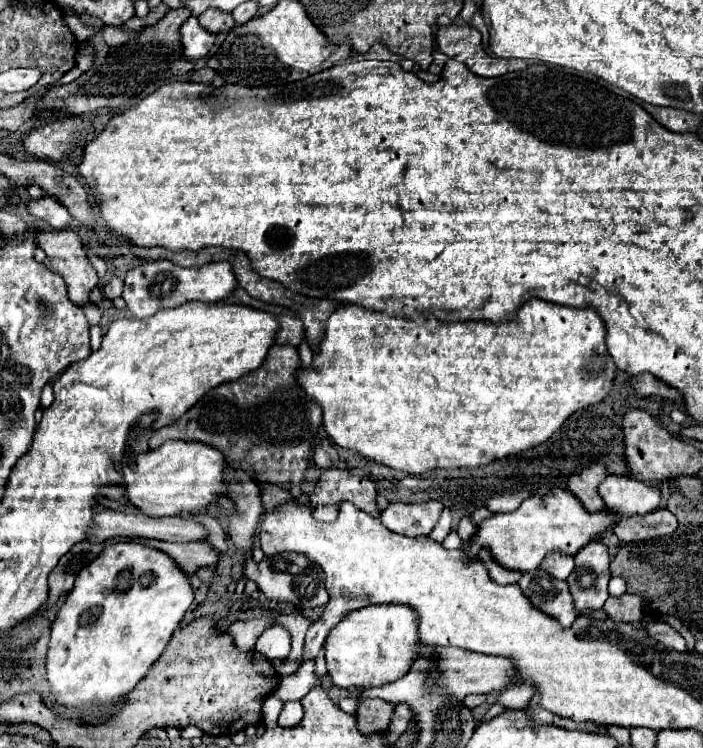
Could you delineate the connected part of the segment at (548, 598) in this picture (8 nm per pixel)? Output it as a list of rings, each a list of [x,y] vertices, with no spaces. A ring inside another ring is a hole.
[[[536,568],[522,574],[518,586],[530,598],[530,602],[536,604],[536,608],[560,620],[564,628],[568,628],[576,620],[576,606],[568,590],[568,582],[556,580],[542,568]]]

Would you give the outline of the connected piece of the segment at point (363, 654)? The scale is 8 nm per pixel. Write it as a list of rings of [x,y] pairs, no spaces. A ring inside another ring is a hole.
[[[382,604],[350,612],[326,638],[326,666],[338,688],[378,688],[400,680],[420,654],[420,616],[406,604]]]

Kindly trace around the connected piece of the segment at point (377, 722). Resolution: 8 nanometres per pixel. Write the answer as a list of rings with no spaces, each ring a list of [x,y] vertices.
[[[366,698],[356,708],[356,726],[360,732],[378,732],[388,726],[394,706],[380,698]]]

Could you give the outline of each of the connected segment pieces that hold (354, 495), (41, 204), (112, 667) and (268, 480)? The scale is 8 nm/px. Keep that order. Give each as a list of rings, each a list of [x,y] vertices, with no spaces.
[[[328,468],[322,472],[314,492],[308,496],[312,516],[320,522],[332,522],[338,516],[338,506],[342,502],[352,502],[358,510],[372,516],[378,514],[376,508],[376,486],[368,476],[356,476],[348,470]]]
[[[42,196],[38,200],[30,200],[26,204],[26,208],[28,208],[28,212],[34,218],[38,218],[42,222],[48,222],[48,226],[54,228],[54,230],[62,230],[70,222],[68,208],[64,208],[58,200],[50,198],[50,196]]]
[[[118,542],[104,548],[104,552],[100,552],[100,556],[92,560],[88,568],[82,568],[80,576],[76,576],[74,588],[66,596],[66,602],[52,624],[46,668],[56,700],[64,706],[86,710],[98,718],[102,714],[104,718],[112,716],[118,702],[134,690],[152,664],[156,664],[164,654],[174,630],[192,602],[194,590],[190,576],[166,552],[134,542]]]
[[[272,346],[258,370],[210,390],[176,422],[156,430],[148,446],[158,448],[166,440],[198,440],[222,450],[228,464],[246,472],[256,484],[298,486],[304,482],[312,444],[322,428],[322,408],[298,386],[298,370],[298,348]]]

